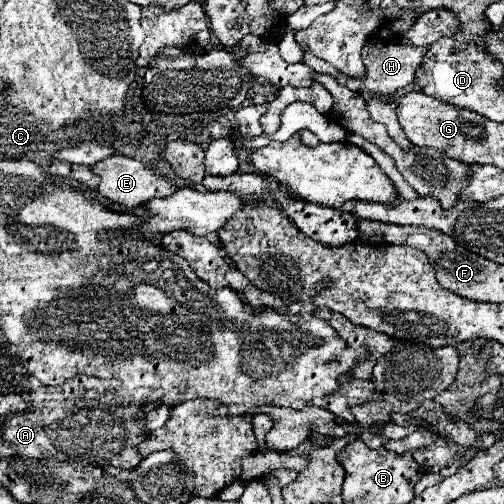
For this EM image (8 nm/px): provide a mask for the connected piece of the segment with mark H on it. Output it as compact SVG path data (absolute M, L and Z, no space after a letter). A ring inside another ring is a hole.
M366 43L362 48L361 57L365 60L365 80L361 78L349 78L347 74L339 72L335 66L327 64L325 60L319 60L317 56L311 56L311 52L303 52L303 62L307 66L311 66L315 72L321 72L321 74L331 74L337 78L337 82L341 82L343 86L347 86L349 82L349 88L355 90L355 92L373 92L373 94L393 94L401 88L405 88L407 84L413 82L415 78L415 70L421 66L423 62L423 56L425 56L427 48L425 46L411 46L411 44L381 44L381 46L375 46L375 44Z

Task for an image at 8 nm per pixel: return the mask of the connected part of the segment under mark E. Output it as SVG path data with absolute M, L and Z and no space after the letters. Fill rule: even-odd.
M109 156L101 162L97 162L95 166L91 166L93 174L97 174L101 178L99 182L99 194L115 204L123 204L127 208L139 206L143 204L143 200L151 200L151 198L163 198L163 196L171 196L171 192L175 192L177 188L165 180L161 174L155 174L153 168L147 168L143 162L127 158L127 156Z

